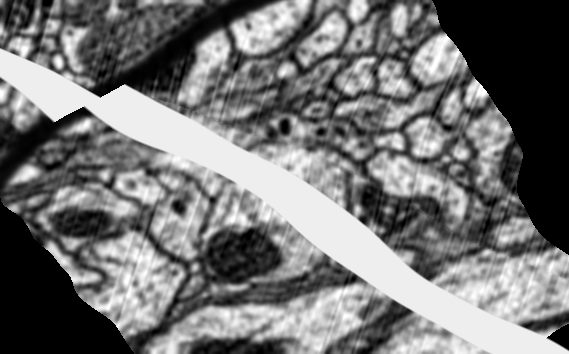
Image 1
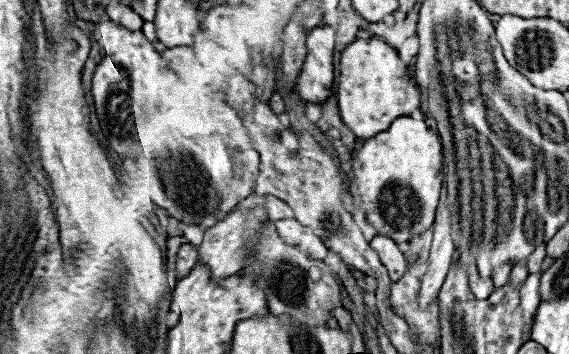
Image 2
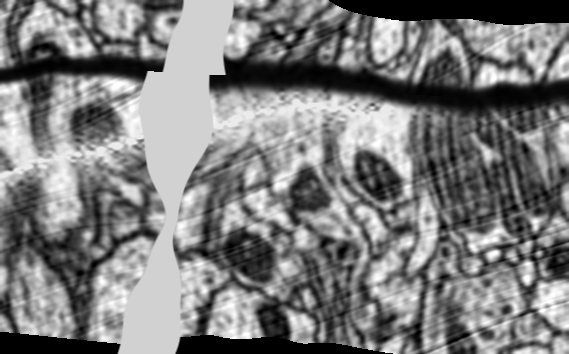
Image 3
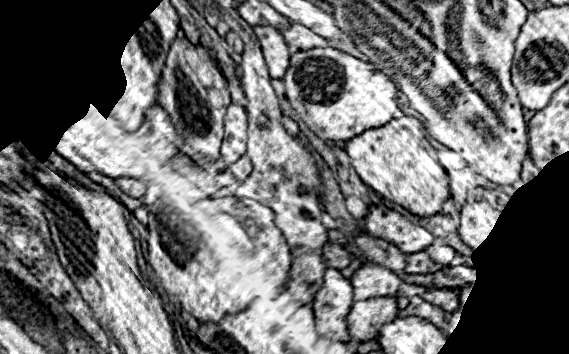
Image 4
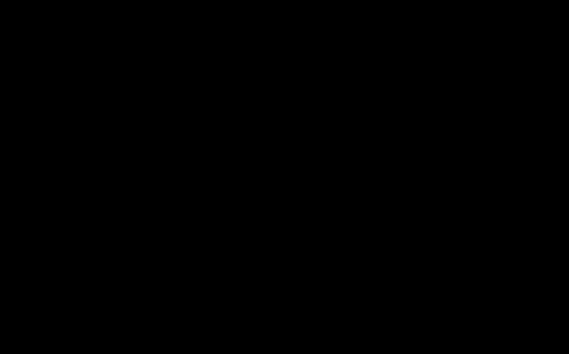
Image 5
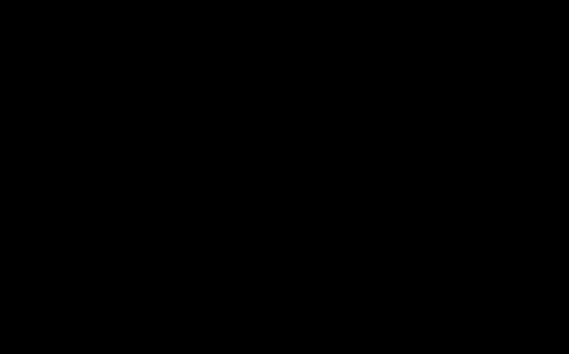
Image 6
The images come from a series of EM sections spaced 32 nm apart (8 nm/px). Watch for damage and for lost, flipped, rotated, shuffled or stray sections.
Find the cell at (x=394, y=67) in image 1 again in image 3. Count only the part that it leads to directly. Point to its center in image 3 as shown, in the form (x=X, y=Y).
(x=232, y=39)

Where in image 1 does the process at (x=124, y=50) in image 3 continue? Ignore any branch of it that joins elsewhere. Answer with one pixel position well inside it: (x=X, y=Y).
(x=395, y=142)

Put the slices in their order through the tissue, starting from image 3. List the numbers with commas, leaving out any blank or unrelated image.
3, 2, 4, 1

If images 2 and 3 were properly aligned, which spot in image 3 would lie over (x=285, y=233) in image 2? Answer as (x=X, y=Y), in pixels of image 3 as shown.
(x=249, y=206)

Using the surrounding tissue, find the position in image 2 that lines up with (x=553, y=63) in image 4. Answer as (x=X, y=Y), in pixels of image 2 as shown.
(x=539, y=41)

